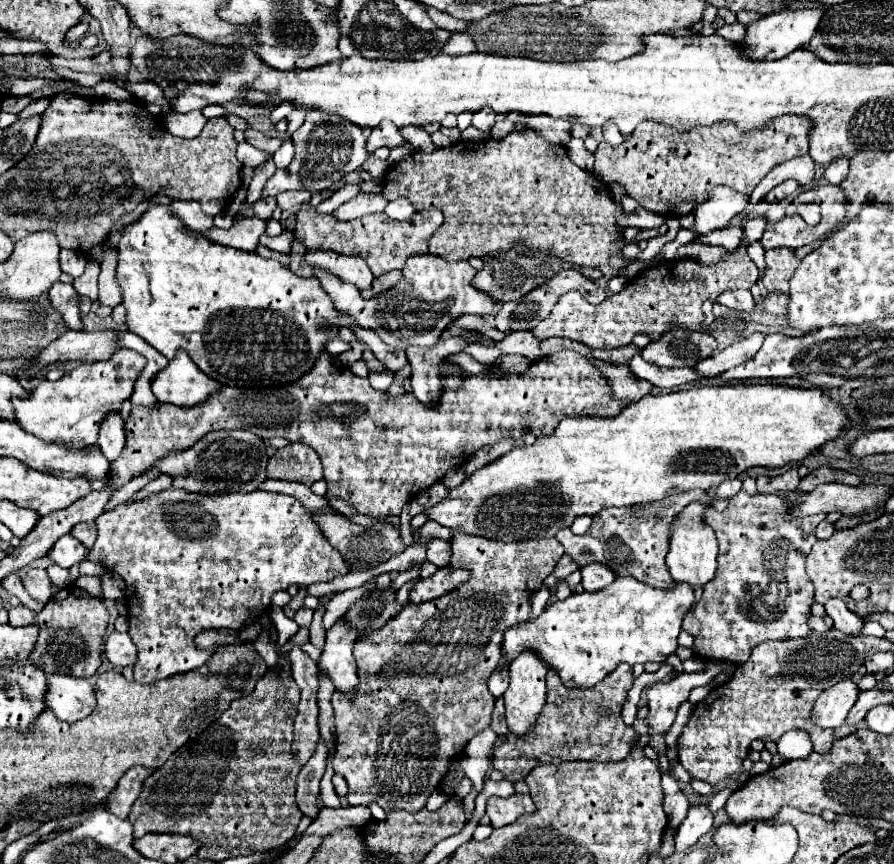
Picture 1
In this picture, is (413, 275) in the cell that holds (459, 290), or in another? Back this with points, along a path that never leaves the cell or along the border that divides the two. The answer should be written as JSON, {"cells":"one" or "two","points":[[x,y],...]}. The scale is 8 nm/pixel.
{"cells":"one","points":[[433,298]]}

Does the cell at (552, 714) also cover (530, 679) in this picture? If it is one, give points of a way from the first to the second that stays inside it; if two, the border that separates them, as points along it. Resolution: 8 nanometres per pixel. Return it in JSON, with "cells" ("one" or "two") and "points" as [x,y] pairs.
{"cells":"two","points":[[509,731],[514,732],[514,734],[524,735],[534,725],[536,718],[538,718],[546,703],[547,684],[545,683],[545,677],[549,667]]}

